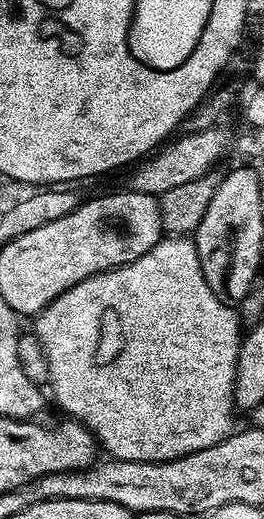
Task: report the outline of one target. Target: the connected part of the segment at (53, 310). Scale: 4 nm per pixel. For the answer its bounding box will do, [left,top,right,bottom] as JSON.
[35,238,243,462]

